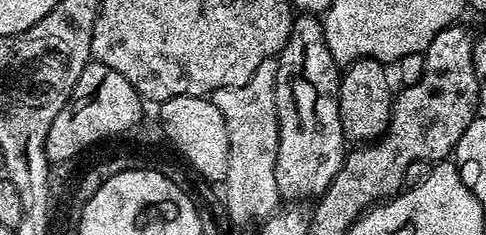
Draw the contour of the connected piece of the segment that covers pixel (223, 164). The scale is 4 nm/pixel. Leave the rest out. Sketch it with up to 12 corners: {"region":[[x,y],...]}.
{"region":[[208,97],[163,102],[158,120],[198,176],[223,182],[230,135]]}

